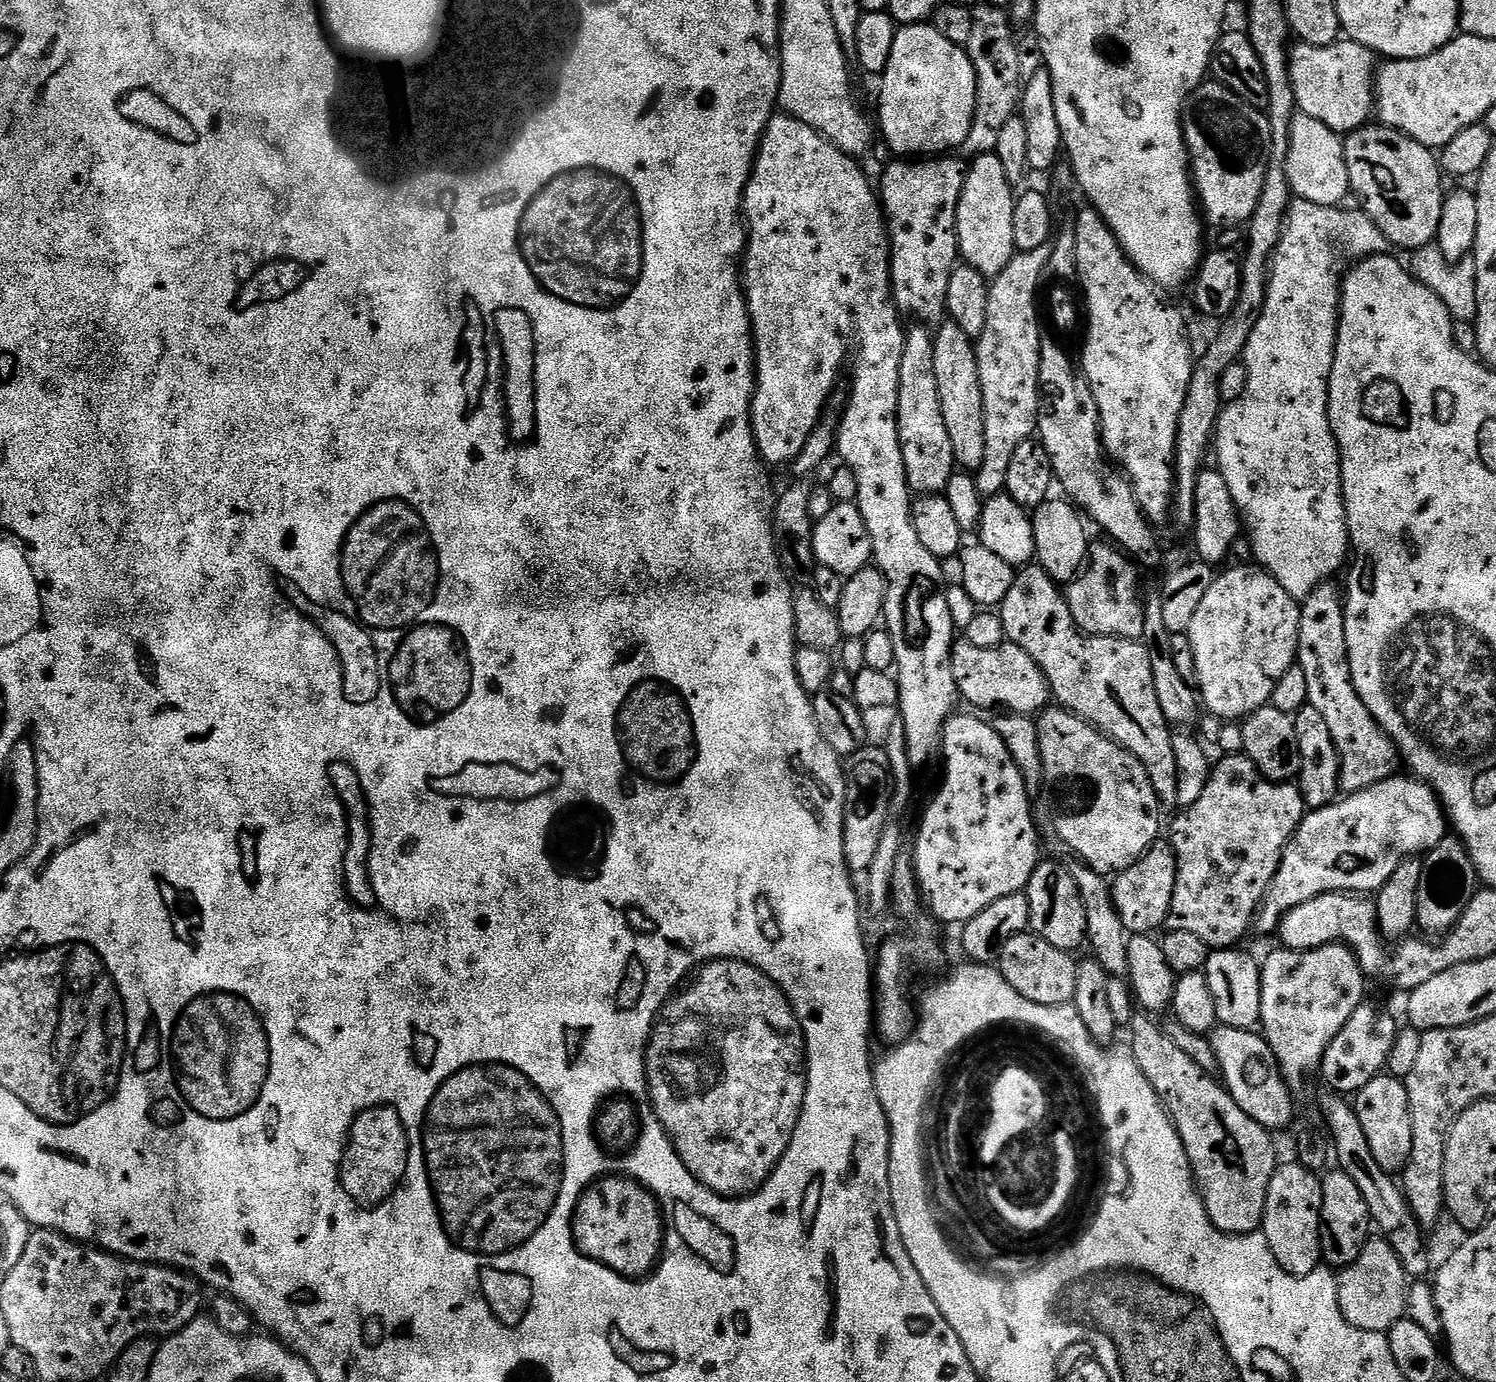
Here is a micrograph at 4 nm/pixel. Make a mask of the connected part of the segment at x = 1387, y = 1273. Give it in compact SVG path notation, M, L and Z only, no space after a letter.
M1369 1238L1364 1243L1362 1254L1349 1266L1343 1269L1338 1276L1338 1306L1350 1322L1358 1330L1366 1330L1369 1334L1387 1334L1392 1327L1402 1319L1405 1319L1408 1310L1408 1285L1410 1277L1404 1271L1398 1254L1383 1238Z

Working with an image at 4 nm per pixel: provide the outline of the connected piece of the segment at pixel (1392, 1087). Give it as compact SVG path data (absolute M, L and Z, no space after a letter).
M1381 1074L1374 1077L1362 1090L1355 1093L1354 1107L1358 1114L1358 1122L1362 1122L1362 1130L1370 1145L1370 1154L1378 1161L1382 1170L1393 1174L1403 1173L1410 1158L1410 1150L1414 1146L1414 1126L1410 1126L1410 1098L1408 1085L1401 1077Z

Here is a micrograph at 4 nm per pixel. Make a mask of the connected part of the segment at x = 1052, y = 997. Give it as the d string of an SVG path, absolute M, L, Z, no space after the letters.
M1029 930L1018 933L1006 946L1002 946L1002 954L998 967L1002 978L1022 994L1022 998L1030 998L1030 1002L1038 1002L1038 1006L1062 1006L1072 1004L1074 990L1078 986L1078 960L1073 953L1058 950L1058 946L1050 946L1042 937Z

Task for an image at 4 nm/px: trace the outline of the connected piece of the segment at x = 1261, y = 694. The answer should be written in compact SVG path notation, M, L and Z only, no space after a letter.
M1259 566L1252 568L1232 568L1229 572L1220 572L1216 577L1214 586L1210 586L1205 600L1198 605L1198 610L1194 614L1194 619L1190 621L1186 635L1190 638L1190 646L1194 646L1194 666L1198 666L1198 695L1203 707L1208 708L1216 716L1221 716L1224 722L1240 722L1252 715L1260 708L1269 707L1274 686L1278 686L1278 678L1286 674L1297 663L1296 647L1298 646L1298 630L1300 629L1300 604L1273 578L1270 573L1265 572Z

